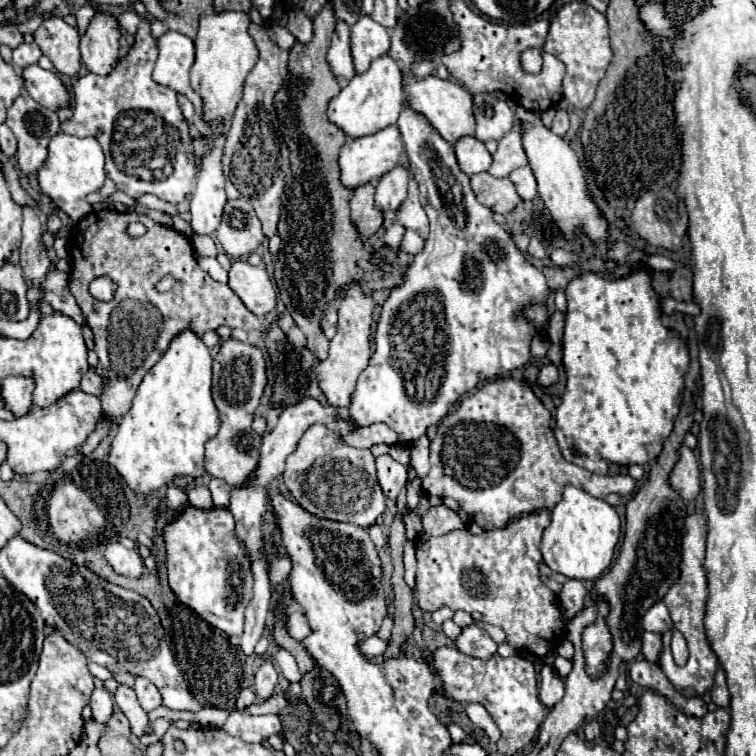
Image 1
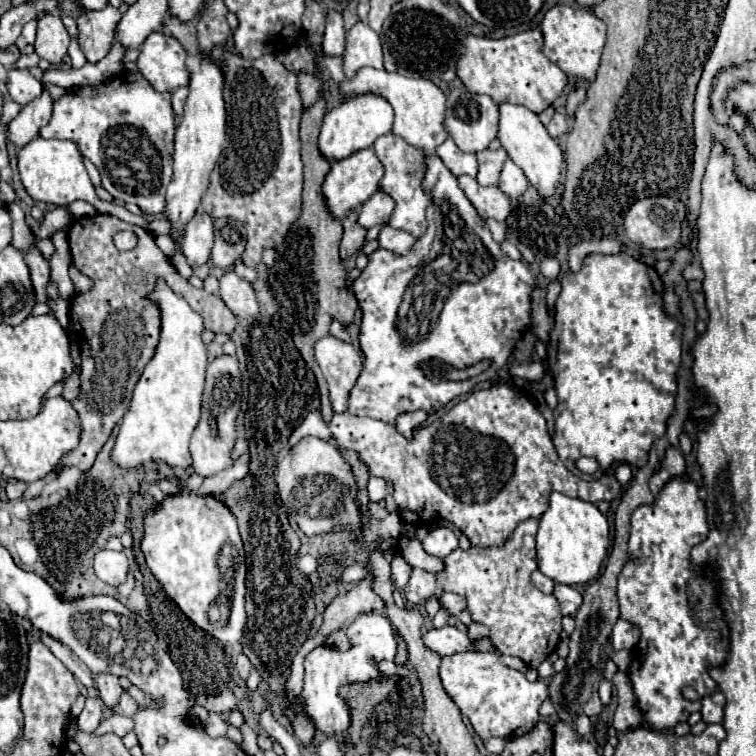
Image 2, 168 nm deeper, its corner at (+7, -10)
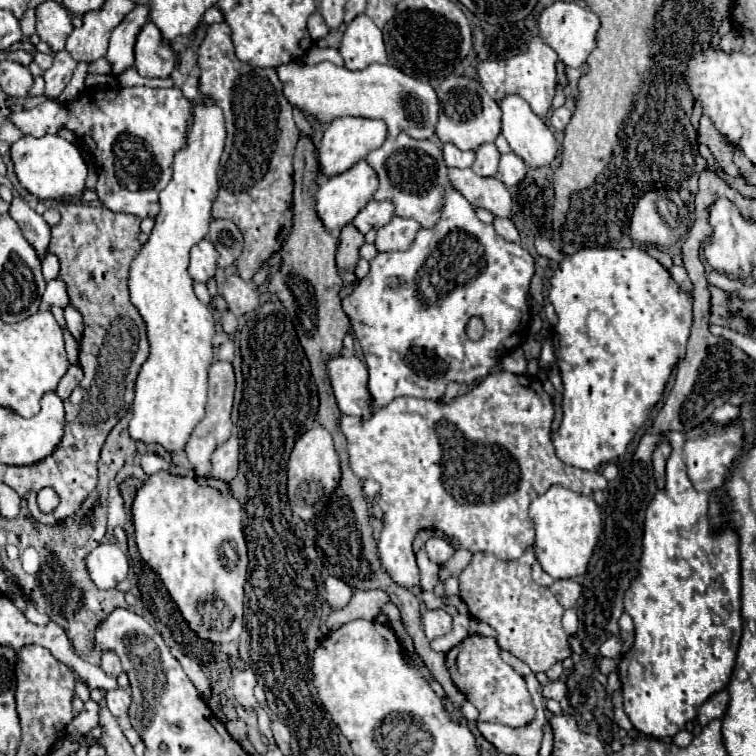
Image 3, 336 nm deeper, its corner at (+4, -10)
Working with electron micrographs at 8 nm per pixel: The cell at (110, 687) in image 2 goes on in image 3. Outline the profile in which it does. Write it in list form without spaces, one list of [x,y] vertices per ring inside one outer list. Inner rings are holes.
[[[104,652],[104,654],[102,654],[102,664],[100,664],[100,668],[102,668],[108,676],[112,676],[112,678],[118,678],[118,674],[122,672],[120,658],[118,658],[114,652]]]

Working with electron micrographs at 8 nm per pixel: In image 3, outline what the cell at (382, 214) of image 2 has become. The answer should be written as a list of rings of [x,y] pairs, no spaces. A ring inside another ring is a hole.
[[[370,200],[354,218],[354,226],[366,234],[368,230],[378,230],[382,226],[386,226],[386,222],[390,222],[390,218],[394,216],[394,206],[390,206],[390,202],[378,202],[378,200]]]

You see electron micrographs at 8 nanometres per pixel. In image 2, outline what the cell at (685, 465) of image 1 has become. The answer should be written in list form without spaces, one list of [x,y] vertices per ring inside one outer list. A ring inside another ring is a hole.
[[[669,446],[669,448],[665,450],[665,458],[663,458],[663,462],[661,462],[661,468],[649,478],[649,488],[651,488],[651,492],[657,496],[657,494],[661,492],[661,488],[665,486],[667,480],[671,480],[673,476],[681,476],[681,474],[685,474],[683,454],[681,454],[677,448]]]

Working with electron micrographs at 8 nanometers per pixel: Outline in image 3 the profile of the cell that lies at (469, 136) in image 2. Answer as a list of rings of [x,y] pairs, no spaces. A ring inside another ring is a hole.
[[[450,76],[440,84],[438,90],[440,100],[440,122],[436,126],[436,134],[442,142],[450,142],[460,150],[478,150],[484,142],[494,142],[500,134],[500,106],[488,96],[488,92],[470,78]]]

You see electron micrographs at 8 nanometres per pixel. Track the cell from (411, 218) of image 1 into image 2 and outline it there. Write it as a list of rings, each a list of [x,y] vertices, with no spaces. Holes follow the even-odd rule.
[[[385,134],[381,136],[373,146],[375,156],[381,160],[385,174],[379,180],[379,190],[389,194],[395,200],[395,210],[391,214],[389,224],[401,230],[411,232],[415,238],[421,238],[427,230],[427,220],[425,220],[425,212],[429,206],[429,196],[423,192],[423,178],[425,178],[425,152],[421,148],[415,148],[411,144],[407,144],[403,138],[395,136],[395,134]]]

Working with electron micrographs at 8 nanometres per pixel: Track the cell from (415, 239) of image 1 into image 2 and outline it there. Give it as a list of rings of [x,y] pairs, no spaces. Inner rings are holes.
[[[385,224],[383,230],[377,236],[377,242],[385,250],[391,250],[395,254],[407,254],[411,250],[415,238],[405,230],[399,230],[399,228],[393,228],[393,226]]]

